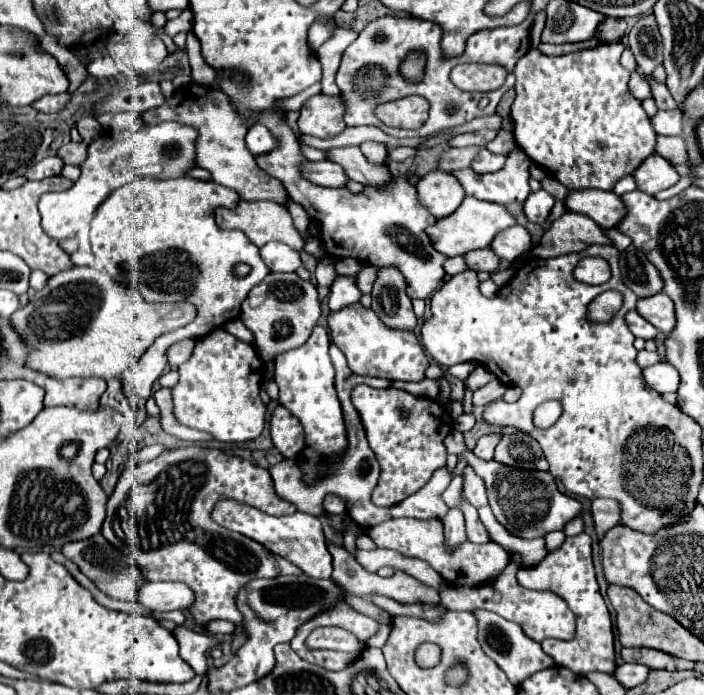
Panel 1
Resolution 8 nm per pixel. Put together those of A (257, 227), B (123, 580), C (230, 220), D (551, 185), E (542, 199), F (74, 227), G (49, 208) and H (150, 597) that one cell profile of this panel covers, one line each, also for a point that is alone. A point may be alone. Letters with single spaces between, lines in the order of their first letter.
A C
B
D
E
F G
H

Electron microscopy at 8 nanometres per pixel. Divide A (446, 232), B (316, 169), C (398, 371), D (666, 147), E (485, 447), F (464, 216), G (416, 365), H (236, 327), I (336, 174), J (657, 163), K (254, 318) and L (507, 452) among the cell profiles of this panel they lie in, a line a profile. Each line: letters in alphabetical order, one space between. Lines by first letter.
A F
B I
C G
D
E
H
J
K
L

